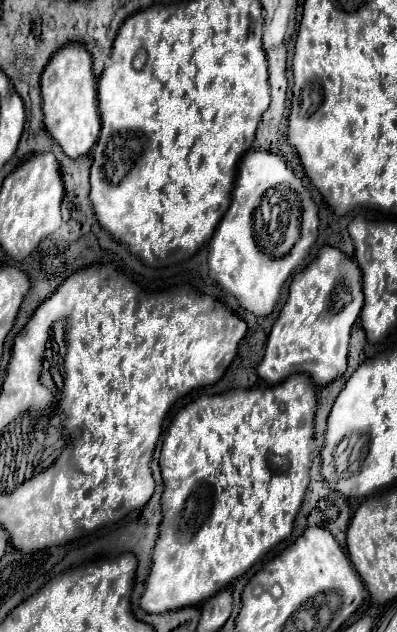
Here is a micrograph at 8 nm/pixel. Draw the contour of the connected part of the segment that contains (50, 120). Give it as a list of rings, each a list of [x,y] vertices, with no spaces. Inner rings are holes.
[[[68,43],[52,55],[42,73],[42,111],[44,125],[62,151],[78,159],[88,155],[100,133],[100,115],[96,107],[96,77],[92,73],[92,57],[80,43]]]

